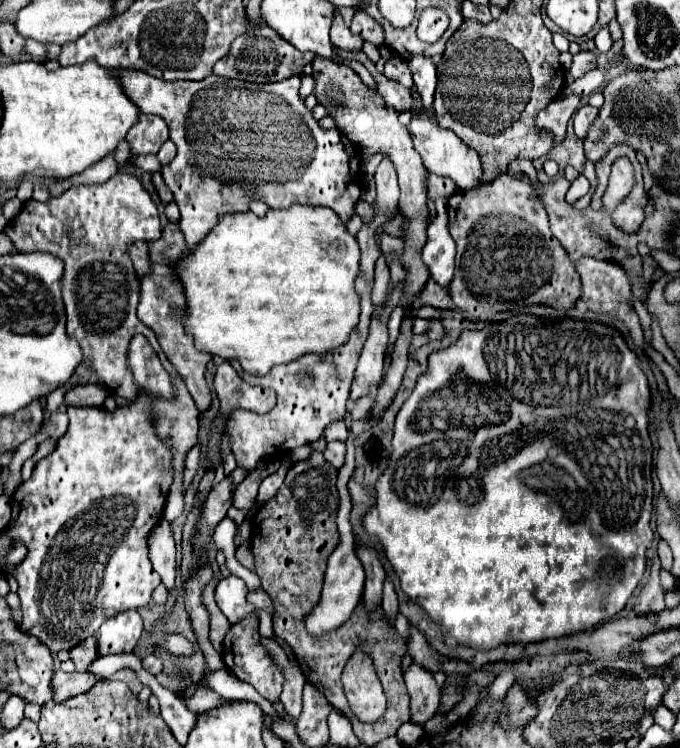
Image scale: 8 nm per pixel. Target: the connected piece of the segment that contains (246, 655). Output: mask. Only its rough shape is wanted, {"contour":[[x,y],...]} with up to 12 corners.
{"contour":[[257,613],[231,625],[223,663],[271,703],[283,671],[261,643]]}

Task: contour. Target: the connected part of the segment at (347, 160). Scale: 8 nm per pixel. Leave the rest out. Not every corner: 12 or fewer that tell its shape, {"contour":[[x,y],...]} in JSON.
{"contour":[[121,69],[167,121],[161,169],[187,249],[249,201],[331,207],[363,191],[299,77],[163,81]]}

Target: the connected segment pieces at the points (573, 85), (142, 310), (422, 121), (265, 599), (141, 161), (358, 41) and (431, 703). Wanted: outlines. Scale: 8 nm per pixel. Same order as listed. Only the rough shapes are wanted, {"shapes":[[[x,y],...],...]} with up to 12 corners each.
{"shapes":[[[605,69],[571,81],[565,95],[591,95],[605,83]],[[171,265],[141,277],[137,317],[157,333],[201,417],[205,365],[183,329],[185,293]],[[411,87],[407,125],[427,169],[477,189],[483,167],[475,149],[431,121]],[[251,591],[247,599],[261,611],[273,613],[273,601],[265,591]],[[143,155],[135,165],[143,171],[155,173],[161,169],[157,155]],[[339,13],[331,43],[343,51],[361,51],[363,39],[349,31]],[[417,663],[405,671],[411,721],[425,725],[437,711],[441,689]]]}

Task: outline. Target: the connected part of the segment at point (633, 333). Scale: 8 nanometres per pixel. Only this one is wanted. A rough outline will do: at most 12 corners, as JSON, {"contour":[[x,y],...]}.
{"contour":[[575,263],[583,303],[625,323],[635,345],[643,331],[629,277],[617,263]]}

